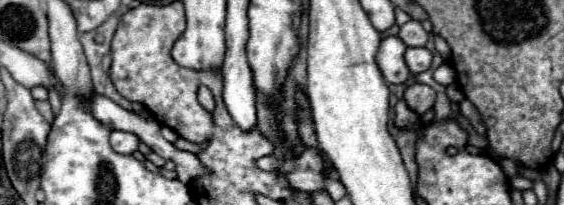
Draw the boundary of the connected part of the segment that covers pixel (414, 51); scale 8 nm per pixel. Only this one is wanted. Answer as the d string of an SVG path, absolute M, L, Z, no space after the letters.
M408 47L404 53L404 61L414 75L426 71L432 63L432 53L426 47Z

